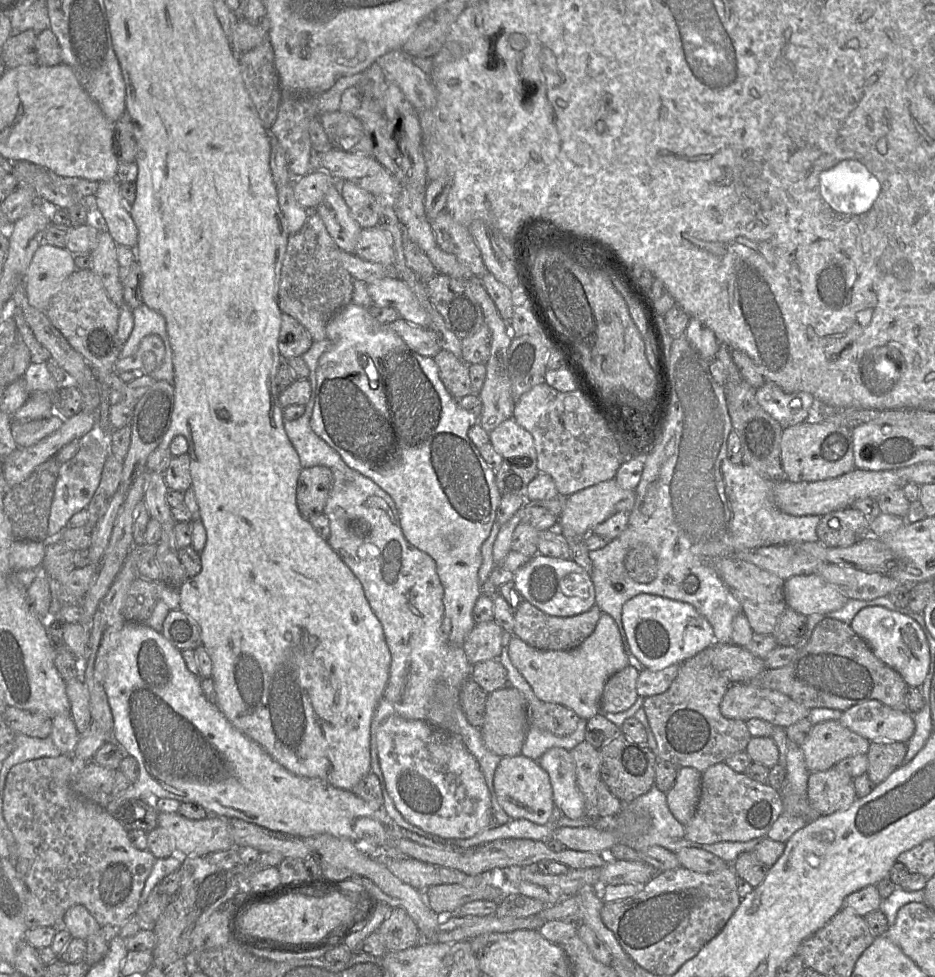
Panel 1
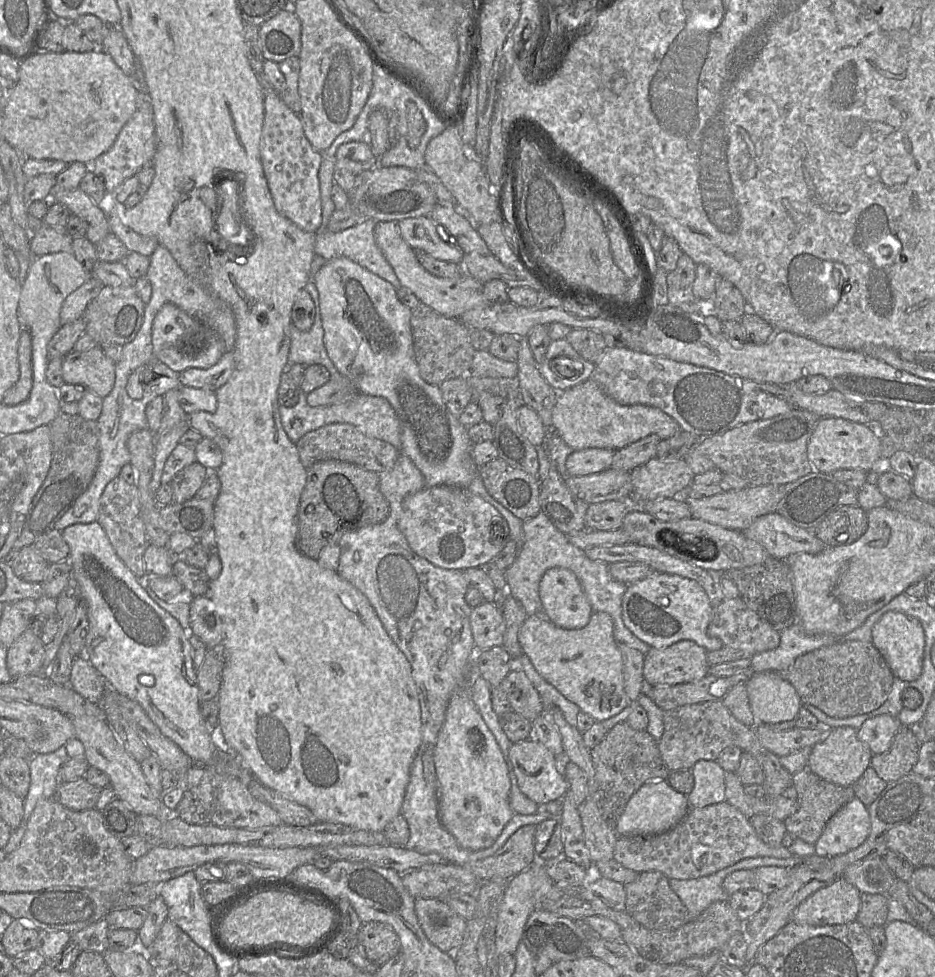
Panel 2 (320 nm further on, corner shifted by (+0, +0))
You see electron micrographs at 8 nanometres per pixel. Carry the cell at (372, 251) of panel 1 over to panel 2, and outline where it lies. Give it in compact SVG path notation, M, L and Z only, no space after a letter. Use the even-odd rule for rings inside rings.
M430 216L407 218L397 223L402 238L414 250L422 250L441 261L461 262L464 252L449 241L446 229L437 225Z

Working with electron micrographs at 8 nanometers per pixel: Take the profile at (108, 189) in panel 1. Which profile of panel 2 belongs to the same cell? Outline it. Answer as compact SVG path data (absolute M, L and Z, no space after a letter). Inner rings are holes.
M145 100L123 126L111 148L99 155L90 164L90 170L104 181L108 201L109 196L112 196L127 178L135 176L142 167L152 163L155 151L156 135L153 106L149 100Z

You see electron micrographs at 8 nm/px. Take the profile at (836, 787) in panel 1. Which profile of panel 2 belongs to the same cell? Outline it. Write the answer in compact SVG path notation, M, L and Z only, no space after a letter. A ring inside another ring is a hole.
M852 727L829 729L823 740L815 744L808 757L807 766L823 780L841 786L852 786L871 766L872 752L867 744L857 737Z

